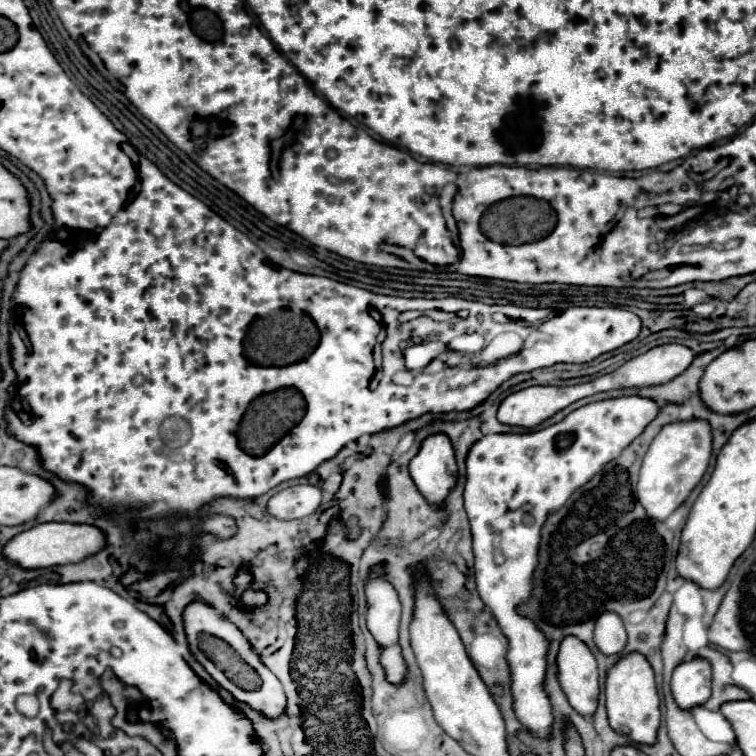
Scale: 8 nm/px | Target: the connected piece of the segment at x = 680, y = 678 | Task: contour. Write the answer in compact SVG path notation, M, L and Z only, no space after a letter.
M692 658L674 668L672 696L680 708L690 710L710 698L712 668L706 658Z

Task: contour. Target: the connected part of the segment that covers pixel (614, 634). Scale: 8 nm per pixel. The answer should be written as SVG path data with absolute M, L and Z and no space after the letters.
M602 612L596 620L594 642L604 654L618 654L626 644L626 630L616 612Z

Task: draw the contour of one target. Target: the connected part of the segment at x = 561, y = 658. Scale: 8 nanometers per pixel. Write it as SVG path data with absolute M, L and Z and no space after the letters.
M566 636L560 642L556 656L558 682L570 706L582 716L592 716L598 706L598 668L590 648L576 636Z

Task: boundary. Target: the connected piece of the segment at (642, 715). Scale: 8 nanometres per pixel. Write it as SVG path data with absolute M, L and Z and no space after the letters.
M640 652L624 654L606 674L606 710L610 726L640 744L652 744L660 726L660 698L650 662Z

